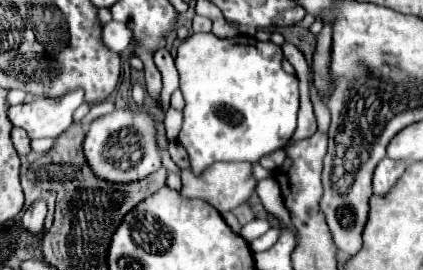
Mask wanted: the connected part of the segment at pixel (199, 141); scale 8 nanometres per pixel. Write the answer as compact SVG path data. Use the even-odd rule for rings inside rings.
M193 33L179 45L175 65L185 97L179 143L187 149L195 175L217 161L259 161L285 147L297 127L299 83L283 71L281 61L279 45L247 35L219 39L213 33Z

